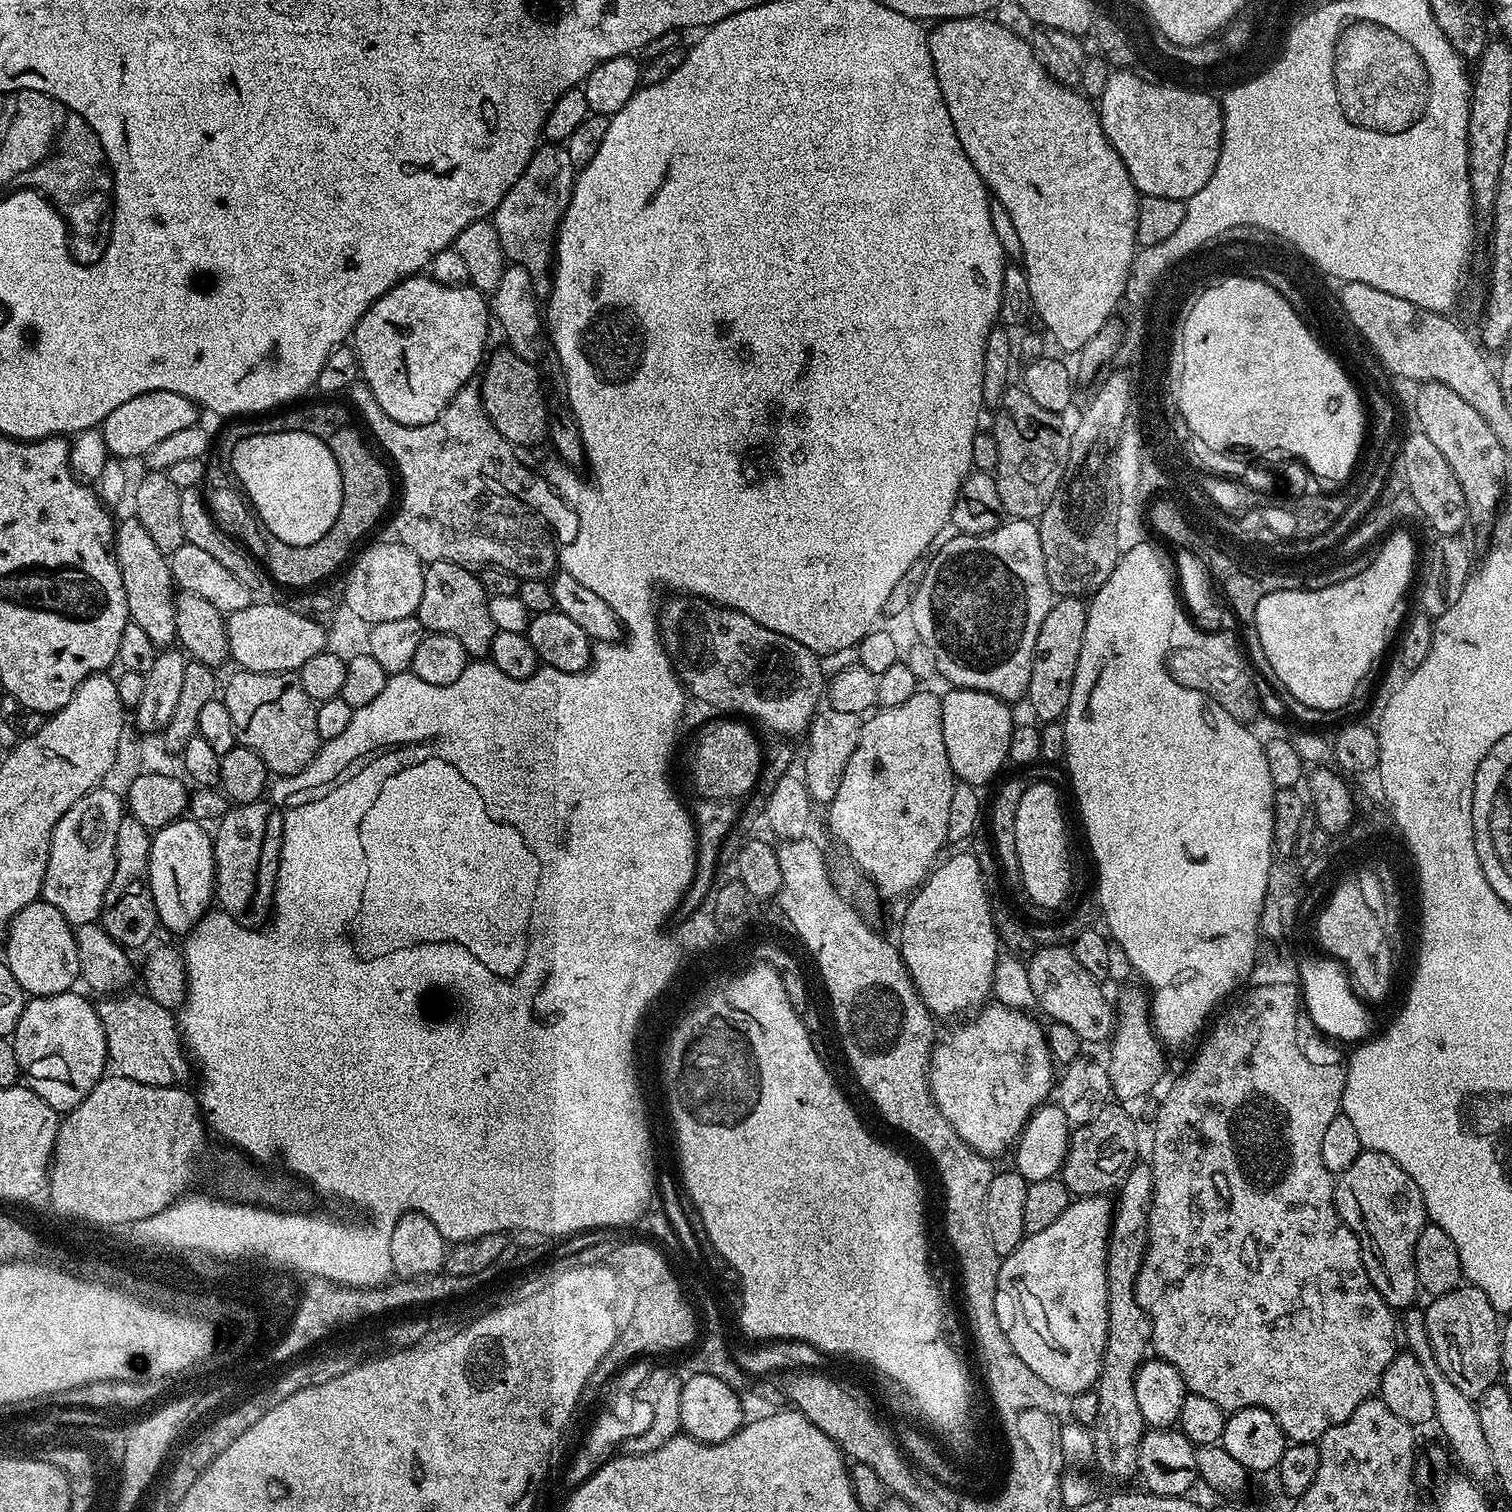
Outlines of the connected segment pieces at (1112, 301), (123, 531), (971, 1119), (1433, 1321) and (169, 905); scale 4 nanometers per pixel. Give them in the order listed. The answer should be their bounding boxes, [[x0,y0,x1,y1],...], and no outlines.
[[928,16,1140,354],[114,514,178,650],[928,1003,1054,1158],[1423,1286,1502,1398],[148,818,216,934]]

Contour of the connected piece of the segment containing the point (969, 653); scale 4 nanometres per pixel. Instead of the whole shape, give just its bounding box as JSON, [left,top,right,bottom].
[910,519,1054,702]

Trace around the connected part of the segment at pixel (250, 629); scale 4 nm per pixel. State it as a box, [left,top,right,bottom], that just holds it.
[227,602,328,674]

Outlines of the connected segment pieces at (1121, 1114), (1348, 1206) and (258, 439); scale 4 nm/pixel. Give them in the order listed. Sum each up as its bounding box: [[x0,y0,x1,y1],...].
[[1062,1102,1137,1197],[1336,1150,1428,1310],[232,432,342,542]]

